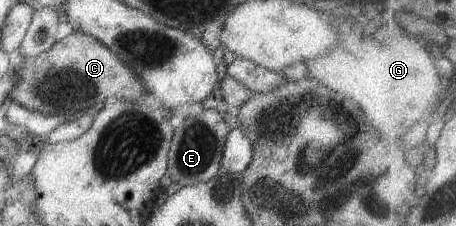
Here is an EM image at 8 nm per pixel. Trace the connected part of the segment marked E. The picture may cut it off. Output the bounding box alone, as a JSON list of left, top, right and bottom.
[167,110,232,187]

